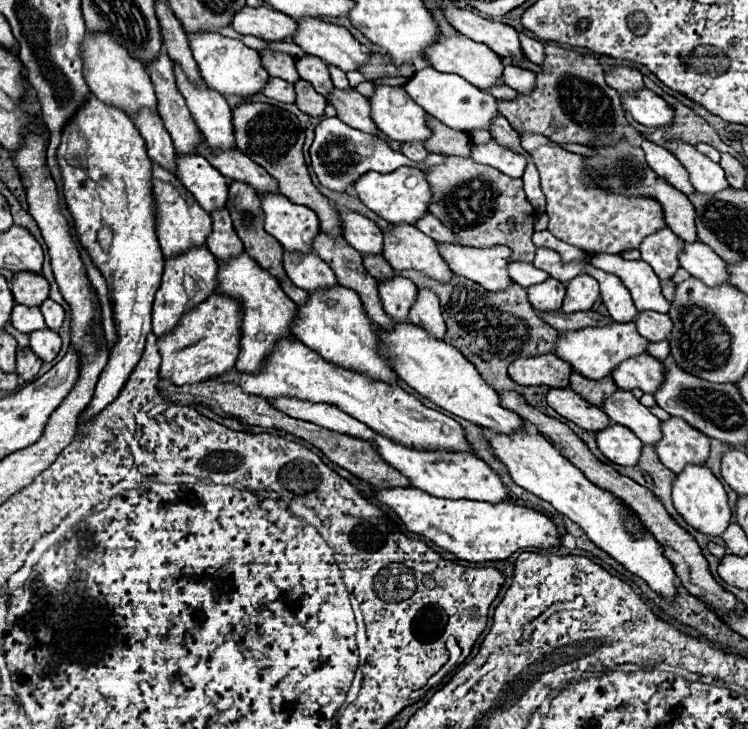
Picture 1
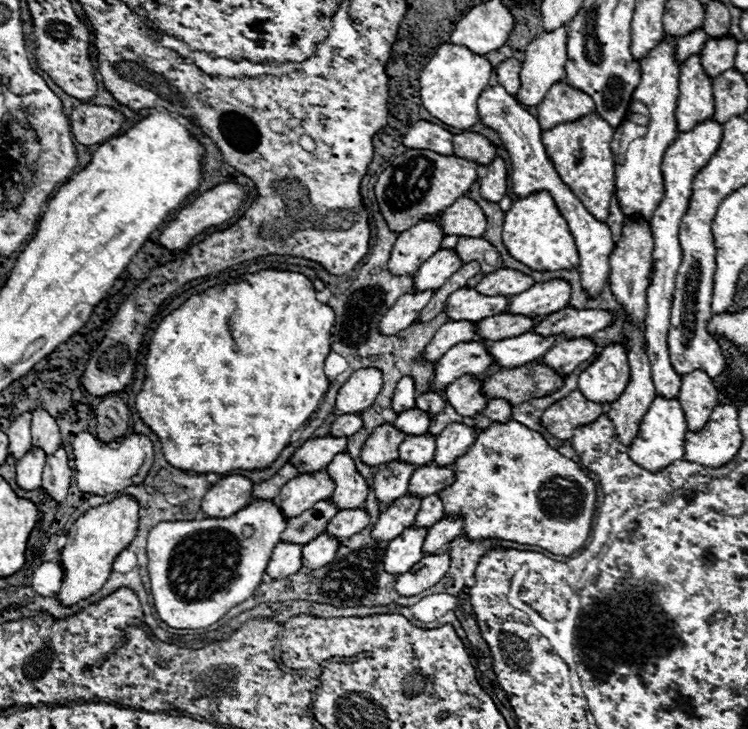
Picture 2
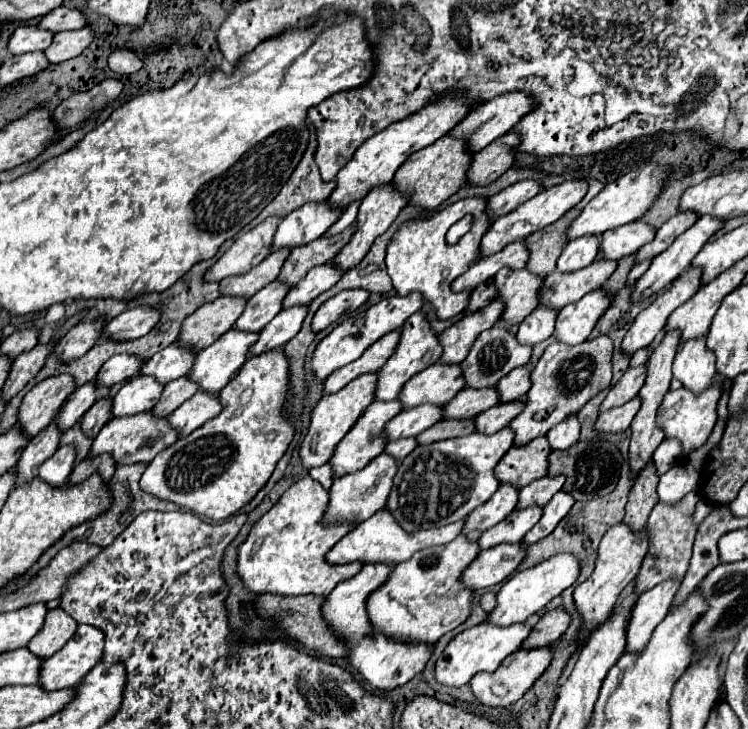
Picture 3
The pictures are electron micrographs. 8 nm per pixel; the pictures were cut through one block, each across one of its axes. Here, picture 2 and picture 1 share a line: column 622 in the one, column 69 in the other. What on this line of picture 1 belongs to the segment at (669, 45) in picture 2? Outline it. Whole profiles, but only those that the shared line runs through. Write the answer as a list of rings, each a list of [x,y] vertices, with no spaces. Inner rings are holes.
[[[92,94],[64,127],[56,160],[62,172],[64,200],[74,218],[78,238],[106,280],[118,336],[110,350],[110,360],[98,378],[94,398],[84,410],[86,418],[94,418],[116,400],[144,352],[146,336],[152,332],[152,300],[160,286],[164,258],[154,232],[150,160],[130,116]]]

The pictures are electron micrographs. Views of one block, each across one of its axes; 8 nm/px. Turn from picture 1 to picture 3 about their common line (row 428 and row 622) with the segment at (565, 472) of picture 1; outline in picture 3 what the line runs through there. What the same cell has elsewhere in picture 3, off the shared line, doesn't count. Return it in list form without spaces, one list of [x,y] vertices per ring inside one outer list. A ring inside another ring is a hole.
[[[482,622],[474,628],[460,632],[444,650],[442,658],[436,662],[436,680],[446,686],[464,686],[478,672],[494,672],[500,662],[518,652],[532,630],[530,622],[520,622],[512,626],[494,626],[492,622]]]

